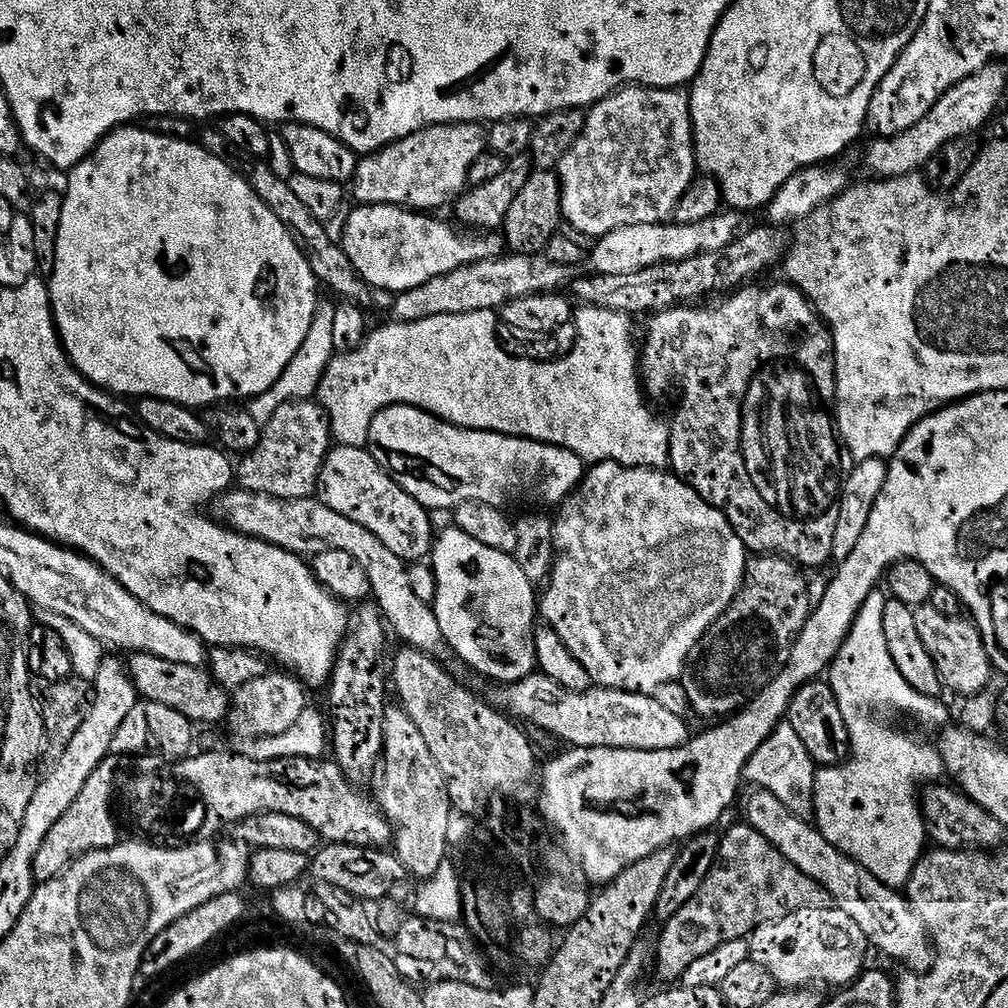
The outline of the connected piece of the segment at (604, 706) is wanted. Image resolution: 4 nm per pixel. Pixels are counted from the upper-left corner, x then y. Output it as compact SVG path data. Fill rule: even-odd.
M533 674L528 676L525 680L520 680L516 683L516 709L511 712L517 721L525 722L529 720L536 728L542 728L544 731L549 732L552 736L557 736L560 740L565 740L568 746L572 748L625 748L626 750L642 750L643 752L657 752L658 750L670 750L677 748L683 744L688 743L690 739L690 731L684 723L685 717L678 714L670 714L670 710L666 710L666 706L662 706L662 702L656 700L655 695L644 696L640 692L619 692L613 688L602 688L593 686L587 692L571 692L562 686L558 686L558 682L554 682L554 678L543 674Z

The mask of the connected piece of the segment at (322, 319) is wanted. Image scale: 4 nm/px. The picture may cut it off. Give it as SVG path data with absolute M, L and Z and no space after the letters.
M328 299L321 301L316 309L314 322L310 326L310 334L306 342L299 348L299 352L292 359L292 363L283 372L282 377L274 387L258 397L255 397L248 406L251 417L263 428L274 418L274 414L284 406L311 399L320 389L321 378L325 374L333 357L336 355L337 346L334 340L334 327L339 305Z

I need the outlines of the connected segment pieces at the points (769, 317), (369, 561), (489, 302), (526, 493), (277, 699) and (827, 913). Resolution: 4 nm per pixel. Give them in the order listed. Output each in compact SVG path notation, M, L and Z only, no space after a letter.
M787 283L772 284L769 288L752 288L756 286L744 286L739 290L731 293L727 298L721 302L717 308L696 308L700 306L677 306L669 308L666 312L657 313L651 320L652 325L648 328L648 337L645 338L644 344L642 340L642 387L649 397L660 396L663 392L668 392L671 388L677 388L678 391L684 392L680 396L680 405L676 408L676 413L670 419L670 427L672 433L670 434L670 454L668 459L670 461L670 468L675 475L680 479L685 480L693 490L695 490L707 504L712 504L716 509L728 519L730 526L734 530L734 534L740 539L749 553L752 554L767 554L770 556L784 556L792 563L800 565L805 570L811 568L820 568L824 563L829 563L832 560L832 551L834 550L834 532L838 530L838 514L840 513L840 493L842 485L846 479L846 467L844 468L844 460L840 457L842 453L842 441L838 435L838 425L836 422L836 413L834 411L836 406L836 362L834 342L832 341L832 331L825 324L818 313L816 307L808 301L807 295L801 289Z
M229 490L219 497L220 512L226 519L227 527L253 540L265 540L267 544L278 546L287 552L293 552L301 558L315 558L327 551L342 550L352 554L362 564L372 587L371 599L383 613L387 627L404 639L410 648L432 657L437 662L448 662L454 653L444 640L440 617L432 604L422 602L414 594L410 582L409 565L398 554L393 554L388 547L382 546L366 526L342 518L338 510L330 510L323 499L283 500L257 492Z
M505 254L495 260L479 260L477 264L467 264L450 274L430 278L414 290L406 290L395 297L392 312L402 324L413 324L422 318L434 318L442 314L470 314L474 310L500 310L504 305L518 298L556 294L569 279L569 269L550 262L547 255L517 256Z
M408 404L384 408L375 416L368 449L430 512L455 510L466 502L482 502L501 510L511 509L511 504L559 506L580 487L586 475L584 459L557 444L498 434L495 429L470 431Z
M284 670L269 671L262 678L254 678L254 682L246 682L246 686L242 686L231 697L231 723L236 723L237 730L248 736L277 738L286 735L310 706L307 691L309 689L304 681L295 675Z
M835 906L807 908L795 912L794 915L787 916L776 924L764 924L750 937L751 959L761 964L784 990L820 986L816 984L825 984L828 988L836 988L834 990L847 989L865 975L864 963L868 960L868 952L870 953L870 945L866 934L862 934L861 928L856 925L854 918L850 918L850 914Z

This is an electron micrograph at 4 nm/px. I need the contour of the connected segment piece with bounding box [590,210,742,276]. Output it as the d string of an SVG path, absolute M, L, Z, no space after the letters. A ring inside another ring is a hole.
M724 210L717 215L706 218L706 222L694 222L693 224L669 222L667 224L622 226L610 234L599 237L593 243L596 245L593 246L592 252L590 248L590 260L592 256L591 271L597 276L602 274L638 274L638 270L646 270L655 264L673 264L674 262L682 262L686 258L700 256L703 252L717 252L726 246L730 246L730 242L736 239L742 228L740 220L742 220L741 213L735 210Z

